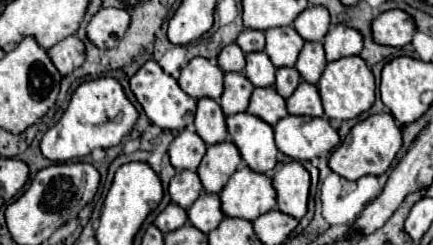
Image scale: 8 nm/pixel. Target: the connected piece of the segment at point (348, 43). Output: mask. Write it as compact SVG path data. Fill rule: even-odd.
M338 24L324 38L326 58L328 58L328 62L332 62L332 60L338 60L344 56L360 54L362 44L364 44L364 38L356 28L346 26L346 24Z

